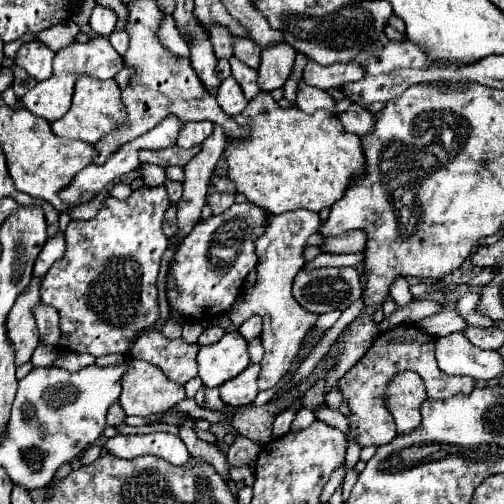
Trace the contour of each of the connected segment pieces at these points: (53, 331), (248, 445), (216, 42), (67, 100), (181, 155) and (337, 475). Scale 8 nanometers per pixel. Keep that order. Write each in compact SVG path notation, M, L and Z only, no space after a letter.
M40 305L36 307L36 325L40 331L40 341L48 347L56 347L60 341L60 321L58 321L58 313L48 307L48 305Z
M236 433L234 443L226 451L226 457L228 457L230 467L244 467L244 465L250 465L252 461L256 461L258 453L260 453L260 445L256 445L254 441Z
M212 25L210 27L210 41L214 45L214 53L218 59L226 59L226 57L232 57L232 39L228 35L230 31L222 25Z
M96 37L96 39L92 39L92 41L84 43L84 45L74 43L68 49L62 49L60 53L56 53L52 77L48 81L40 81L20 101L22 101L24 109L28 109L30 113L34 113L38 117L44 117L44 119L48 119L52 123L52 121L60 119L70 109L74 86L80 73L86 73L86 75L92 75L92 77L98 77L98 79L112 79L122 67L124 67L122 55L116 53L116 49L110 45L110 41L106 37Z
M178 145L174 147L166 147L166 149L140 149L138 151L138 157L142 163L154 163L154 165L160 165L160 167L168 167L168 165L180 165L184 167L192 155L198 153L198 147L190 147L190 149L182 149Z
M346 463L338 465L336 471L330 475L330 481L328 481L328 485L324 487L324 493L322 493L322 501L328 501L332 497L332 493L340 487L340 483L344 479L344 473L346 473Z

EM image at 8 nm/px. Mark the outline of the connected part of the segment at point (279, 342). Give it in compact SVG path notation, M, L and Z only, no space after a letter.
M290 211L290 213L280 213L272 215L268 221L266 233L260 237L260 243L256 243L256 253L258 253L258 281L254 287L246 289L240 295L240 301L232 305L232 309L227 312L232 321L232 329L238 329L244 321L252 315L260 315L264 319L264 359L262 359L262 371L258 377L258 387L260 391L274 387L282 375L288 373L292 359L296 357L302 339L310 327L314 327L316 319L320 315L308 313L302 309L294 295L292 295L292 283L296 273L304 267L304 257L302 249L306 245L306 239L316 233L320 227L320 217L314 211Z

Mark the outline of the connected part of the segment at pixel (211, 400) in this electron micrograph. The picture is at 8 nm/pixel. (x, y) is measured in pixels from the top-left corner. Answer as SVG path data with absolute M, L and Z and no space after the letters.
M205 388L204 407L208 407L208 409L222 409L224 407L218 388Z

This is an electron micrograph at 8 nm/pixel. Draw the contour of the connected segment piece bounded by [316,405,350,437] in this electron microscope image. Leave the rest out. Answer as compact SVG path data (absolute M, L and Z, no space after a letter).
M322 405L322 407L316 411L316 417L318 417L320 421L324 421L324 423L336 427L336 429L340 429L340 431L348 437L348 433L350 433L350 423L348 423L348 419L346 419L340 411L332 411L332 409L328 409L326 405Z

